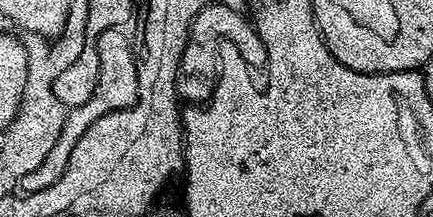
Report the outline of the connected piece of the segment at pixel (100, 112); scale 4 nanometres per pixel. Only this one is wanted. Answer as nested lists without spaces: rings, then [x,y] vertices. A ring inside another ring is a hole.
[[[122,28],[104,30],[97,38],[96,48],[99,60],[99,80],[93,95],[86,105],[80,105],[69,109],[65,113],[64,121],[60,125],[56,137],[47,149],[46,159],[39,165],[38,169],[28,172],[19,180],[19,189],[27,195],[34,196],[38,191],[44,191],[51,184],[56,183],[66,170],[70,155],[78,140],[82,138],[83,132],[102,116],[112,111],[125,110],[137,100],[138,76],[136,55],[132,50],[129,38]]]

